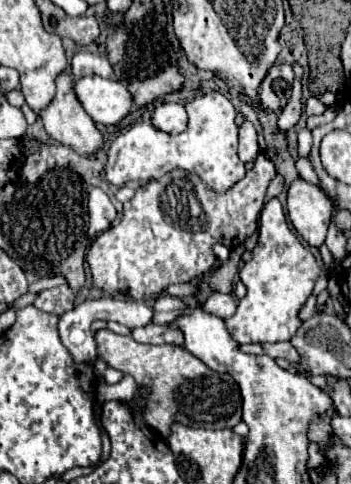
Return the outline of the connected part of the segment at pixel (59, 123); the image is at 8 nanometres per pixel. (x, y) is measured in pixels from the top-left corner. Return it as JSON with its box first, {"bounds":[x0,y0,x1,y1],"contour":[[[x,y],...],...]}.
{"bounds":[41,71,105,157],"contour":[[[63,71],[59,77],[57,77],[57,95],[55,99],[51,101],[51,105],[47,109],[41,111],[41,121],[45,125],[45,131],[49,133],[49,137],[53,137],[55,141],[71,147],[75,153],[79,155],[87,155],[87,157],[95,157],[95,153],[99,149],[103,149],[105,145],[105,137],[103,133],[95,127],[93,119],[85,113],[85,109],[81,107],[79,99],[75,97],[75,91],[73,91],[73,85],[71,85],[71,77],[67,71]]]}

